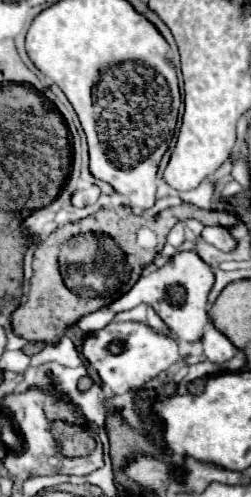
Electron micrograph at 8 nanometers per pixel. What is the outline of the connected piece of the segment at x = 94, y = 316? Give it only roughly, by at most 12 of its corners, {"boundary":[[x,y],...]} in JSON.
{"boundary":[[176,253],[106,309],[82,317],[86,333],[146,303],[178,339],[202,341],[212,269]]}

